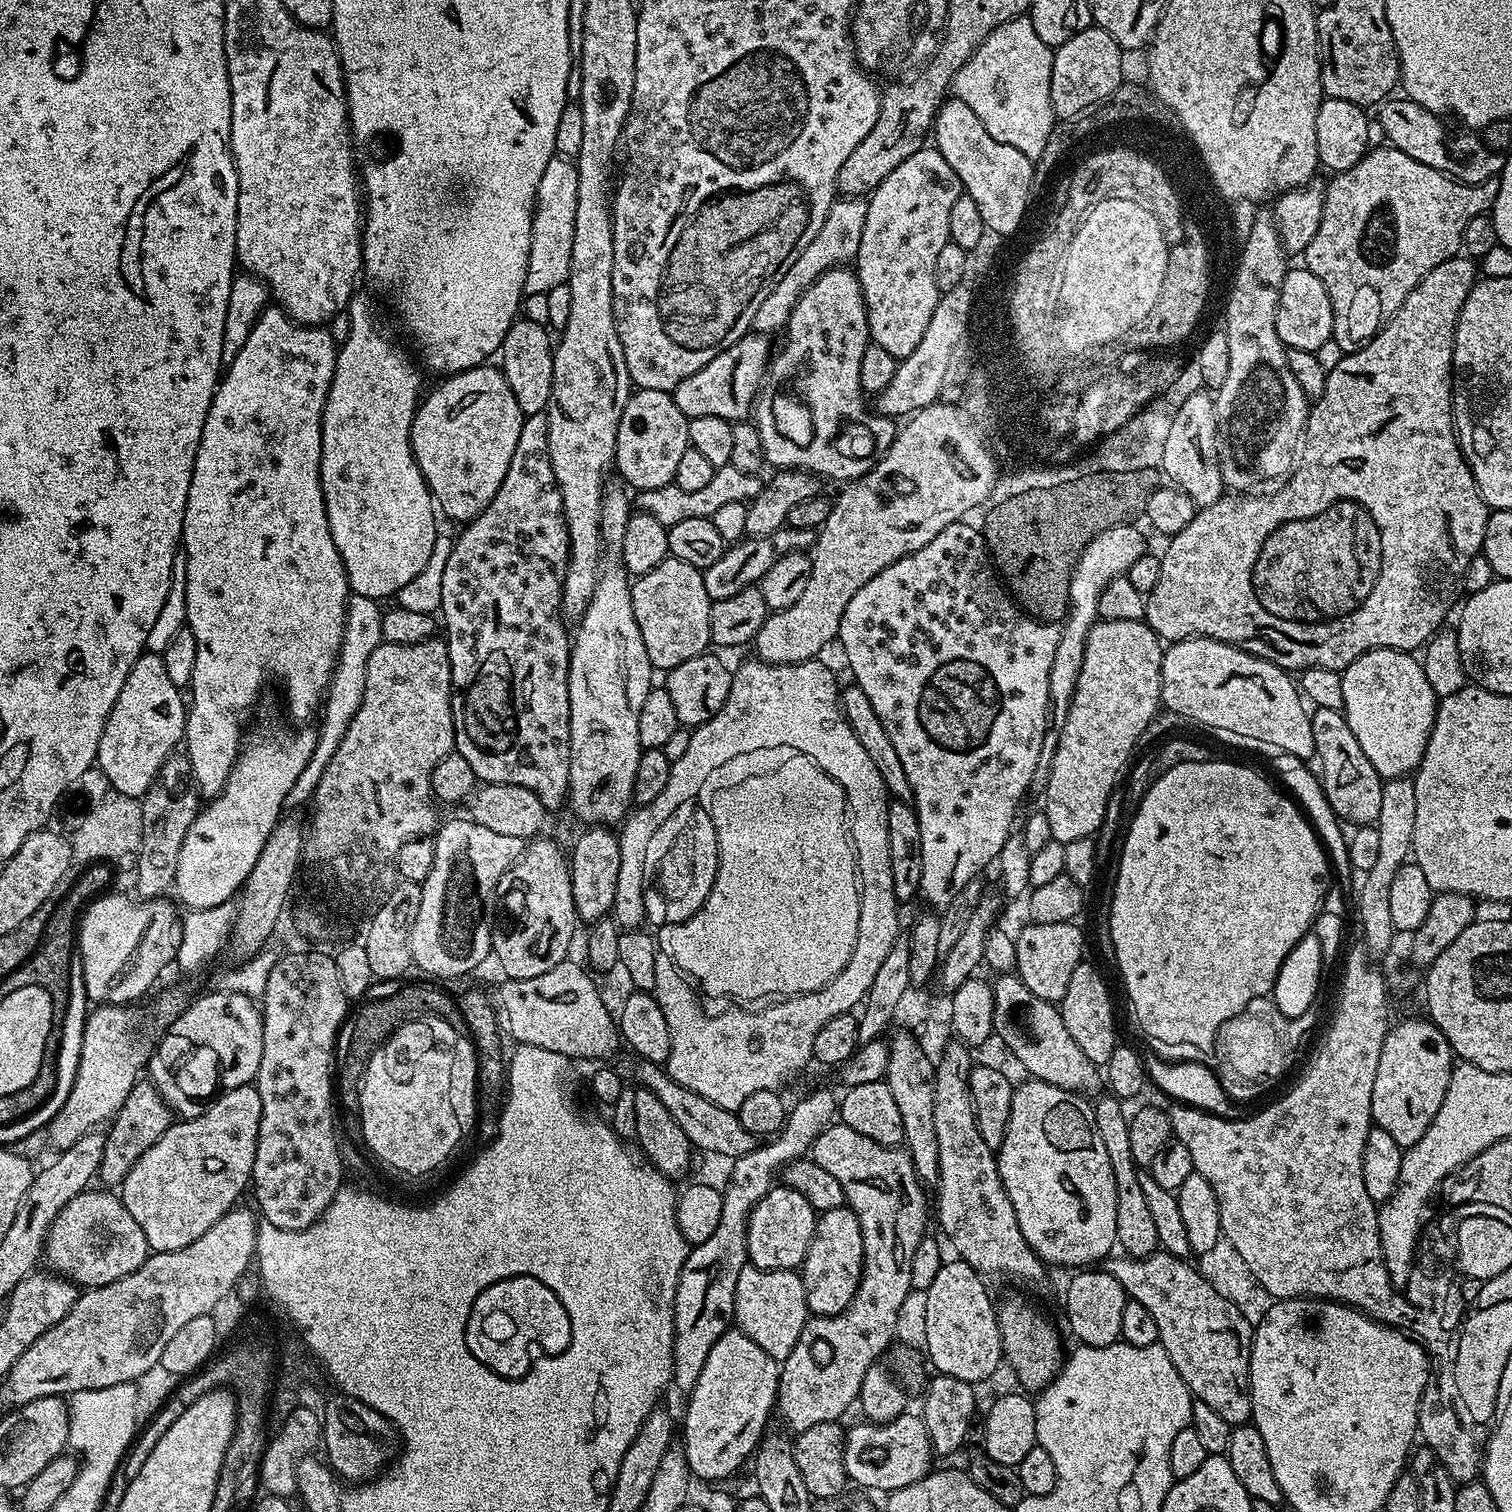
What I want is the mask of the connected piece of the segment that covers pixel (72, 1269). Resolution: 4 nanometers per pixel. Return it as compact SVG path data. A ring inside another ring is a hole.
M112 1190L92 1191L82 1191L62 1206L48 1231L43 1254L46 1264L48 1260L47 1267L53 1273L71 1280L84 1290L101 1288L126 1278L126 1274L134 1274L134 1270L138 1270L138 1266L142 1266L150 1255L142 1226L134 1222L119 1195Z

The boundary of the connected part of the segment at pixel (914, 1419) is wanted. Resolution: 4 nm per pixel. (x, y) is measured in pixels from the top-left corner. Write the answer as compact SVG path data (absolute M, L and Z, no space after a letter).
M915 1411L902 1413L892 1422L869 1424L859 1422L847 1429L844 1437L844 1465L849 1481L860 1488L873 1488L876 1492L887 1494L910 1482L918 1482L923 1476L933 1471L934 1453L930 1434Z

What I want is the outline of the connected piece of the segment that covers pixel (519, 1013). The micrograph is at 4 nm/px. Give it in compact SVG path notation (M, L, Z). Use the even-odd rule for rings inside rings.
M564 960L546 970L546 974L538 974L538 978L505 979L500 988L500 1000L498 996L498 1008L507 1035L511 1039L513 1036L517 1045L554 1050L573 1061L604 1062L607 1056L615 1057L621 1051L620 1030L613 1013L612 1016L608 1013L595 982L588 977L589 969L583 963L575 964L574 960Z

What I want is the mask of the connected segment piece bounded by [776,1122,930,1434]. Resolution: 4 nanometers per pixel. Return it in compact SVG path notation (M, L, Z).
M833 1122L818 1134L810 1149L810 1159L818 1162L822 1170L838 1178L838 1186L842 1186L847 1207L858 1218L862 1230L864 1268L860 1271L858 1290L854 1298L850 1298L846 1310L833 1316L809 1315L806 1326L802 1326L798 1343L794 1345L794 1350L790 1350L790 1358L782 1362L776 1408L778 1416L780 1412L784 1419L783 1427L793 1428L793 1433L796 1434L810 1430L810 1426L818 1426L818 1422L839 1421L840 1415L851 1404L853 1407L857 1403L866 1370L870 1370L870 1366L877 1363L881 1359L880 1355L884 1351L885 1355L893 1343L892 1335L896 1332L900 1311L908 1300L908 1292L913 1291L910 1262L914 1260L918 1242L926 1234L927 1228L924 1227L928 1224L928 1216L930 1220L930 1196L924 1193L925 1185L916 1172L912 1155L903 1147L887 1148L874 1142L874 1138L866 1138L866 1134L858 1134L858 1130L850 1130L850 1126Z

